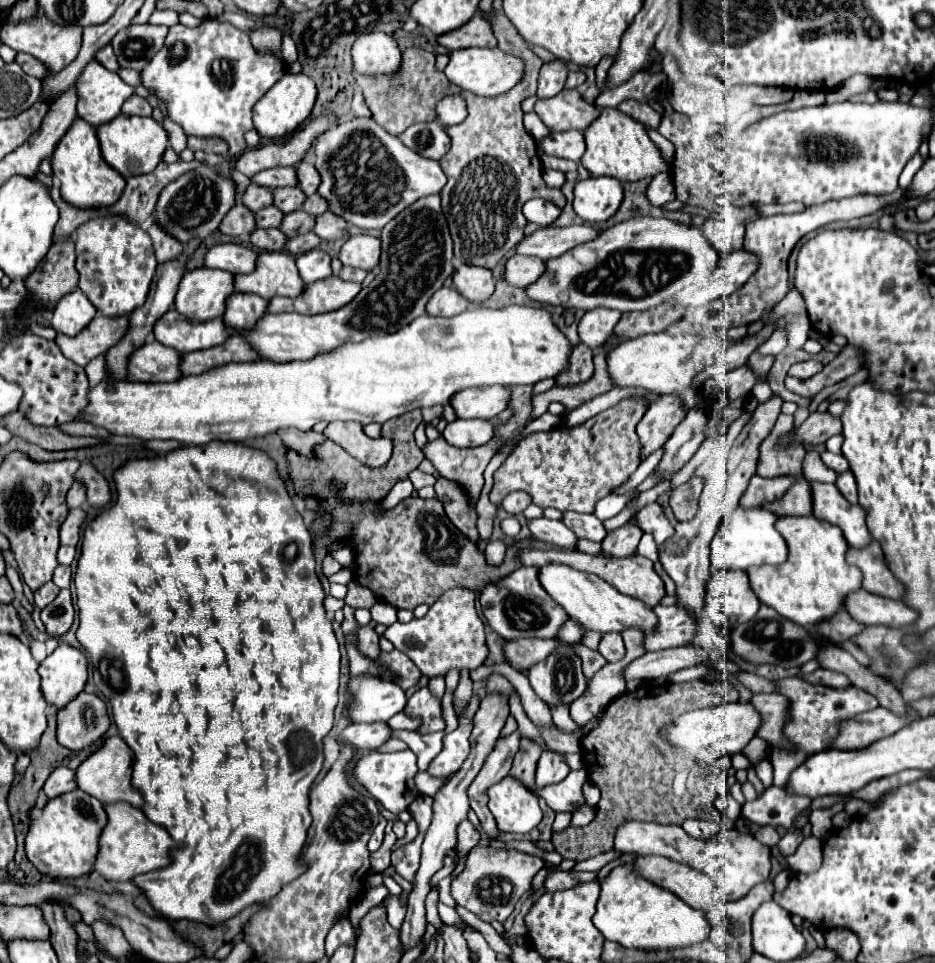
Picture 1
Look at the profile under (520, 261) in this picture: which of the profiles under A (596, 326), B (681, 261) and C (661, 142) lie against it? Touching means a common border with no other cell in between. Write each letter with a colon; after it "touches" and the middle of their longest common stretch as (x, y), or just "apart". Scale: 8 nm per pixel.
A: apart
B: touches (538, 277)
C: apart

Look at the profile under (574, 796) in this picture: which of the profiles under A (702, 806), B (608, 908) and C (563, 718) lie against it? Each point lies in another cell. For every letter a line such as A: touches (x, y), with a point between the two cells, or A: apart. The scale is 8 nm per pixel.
A: touches (586, 772)
B: apart
C: apart

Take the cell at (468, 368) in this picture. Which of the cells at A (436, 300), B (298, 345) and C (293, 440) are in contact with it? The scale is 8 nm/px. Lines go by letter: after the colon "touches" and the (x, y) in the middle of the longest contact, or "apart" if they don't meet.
A: touches (446, 316)
B: touches (302, 360)
C: touches (294, 427)

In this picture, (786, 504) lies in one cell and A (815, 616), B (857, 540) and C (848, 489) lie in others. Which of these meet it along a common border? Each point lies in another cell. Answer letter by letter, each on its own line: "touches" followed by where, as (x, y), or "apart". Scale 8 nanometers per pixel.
A: touches (794, 515)
B: touches (811, 497)
C: apart

